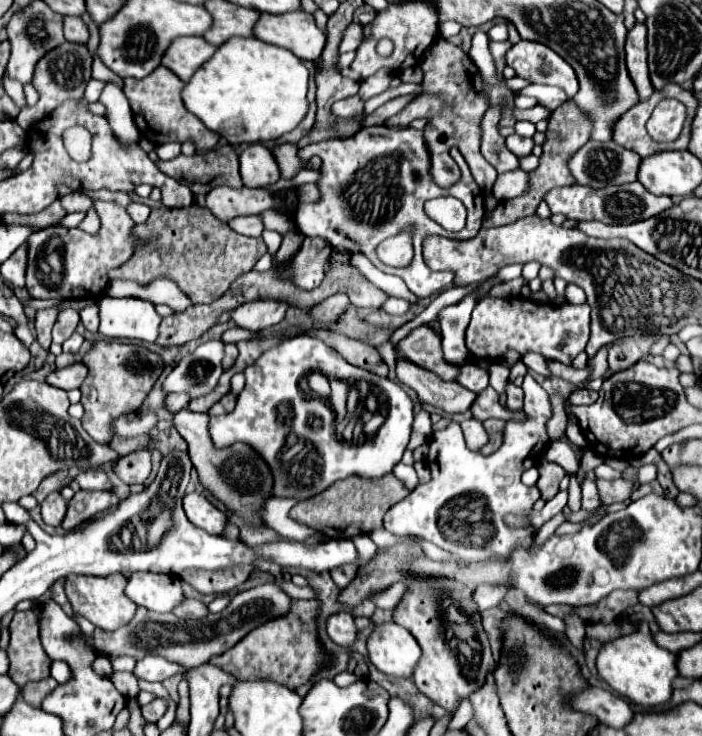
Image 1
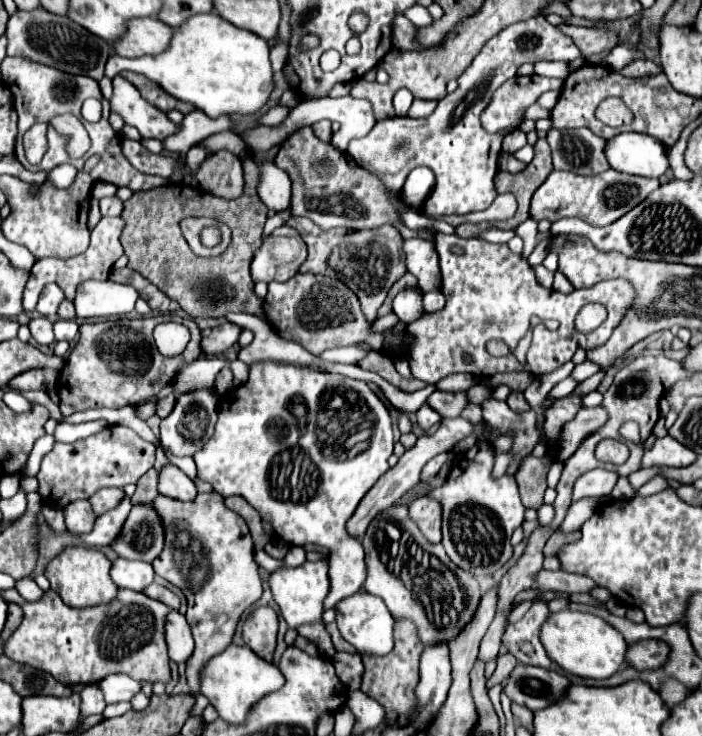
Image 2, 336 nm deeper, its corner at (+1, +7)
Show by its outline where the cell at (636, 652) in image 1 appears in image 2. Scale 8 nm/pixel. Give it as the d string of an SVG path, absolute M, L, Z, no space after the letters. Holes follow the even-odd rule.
M570 609L552 613L548 617L548 621L542 625L542 645L546 647L546 653L550 653L550 659L554 659L564 671L586 679L612 677L620 669L620 665L626 663L628 651L626 639L610 623L592 613Z

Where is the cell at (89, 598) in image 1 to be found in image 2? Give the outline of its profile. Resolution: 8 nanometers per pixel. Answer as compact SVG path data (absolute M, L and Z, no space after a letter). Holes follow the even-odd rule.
M66 547L60 555L56 555L48 567L46 567L46 577L50 579L50 585L62 601L70 607L84 609L84 607L98 607L98 605L108 605L116 593L118 585L110 577L112 563L106 559L106 555L98 549L92 547Z

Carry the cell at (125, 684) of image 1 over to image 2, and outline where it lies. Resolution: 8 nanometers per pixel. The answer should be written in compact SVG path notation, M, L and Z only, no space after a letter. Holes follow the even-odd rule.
M98 685L84 687L80 697L82 697L82 719L88 715L102 713L106 709L106 699L104 699L104 693L100 691Z

